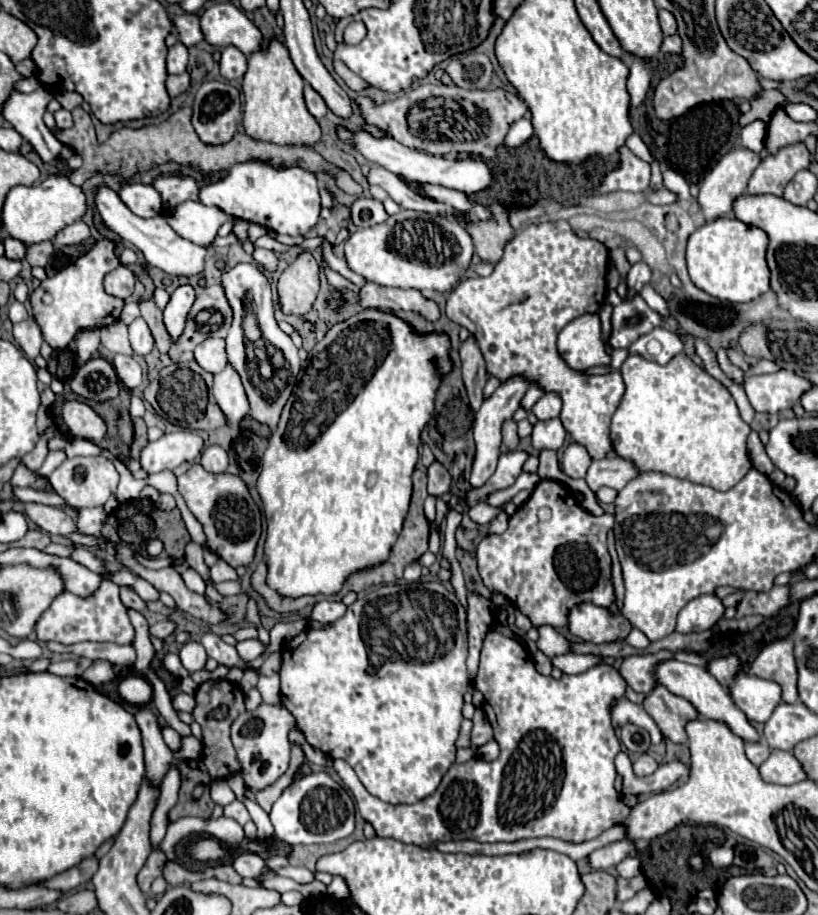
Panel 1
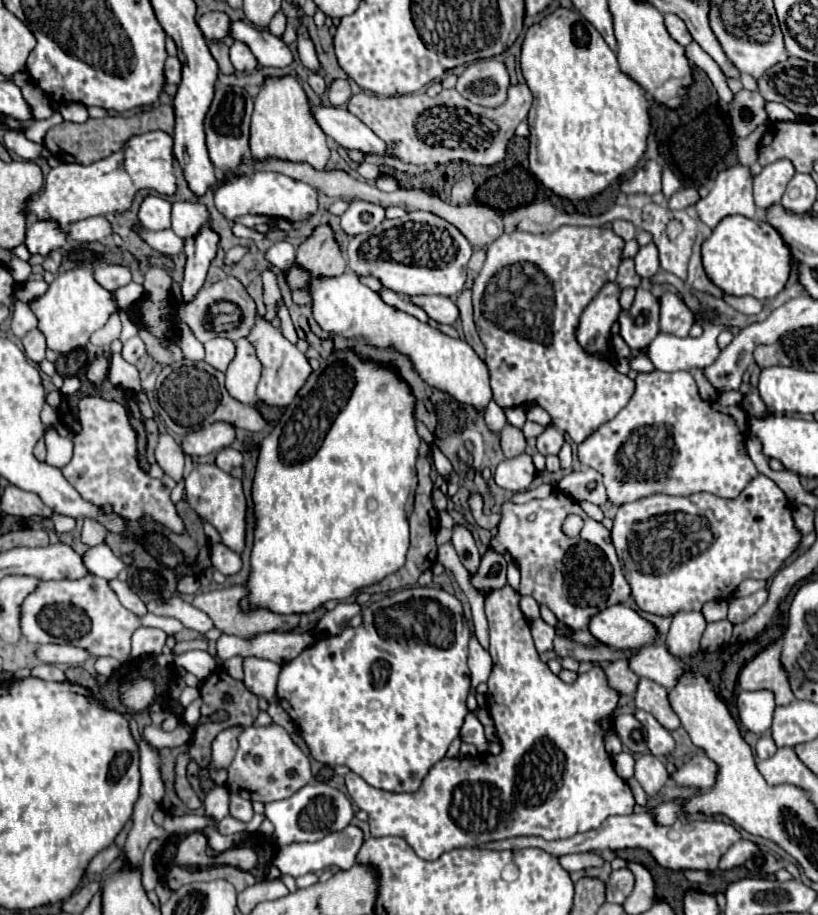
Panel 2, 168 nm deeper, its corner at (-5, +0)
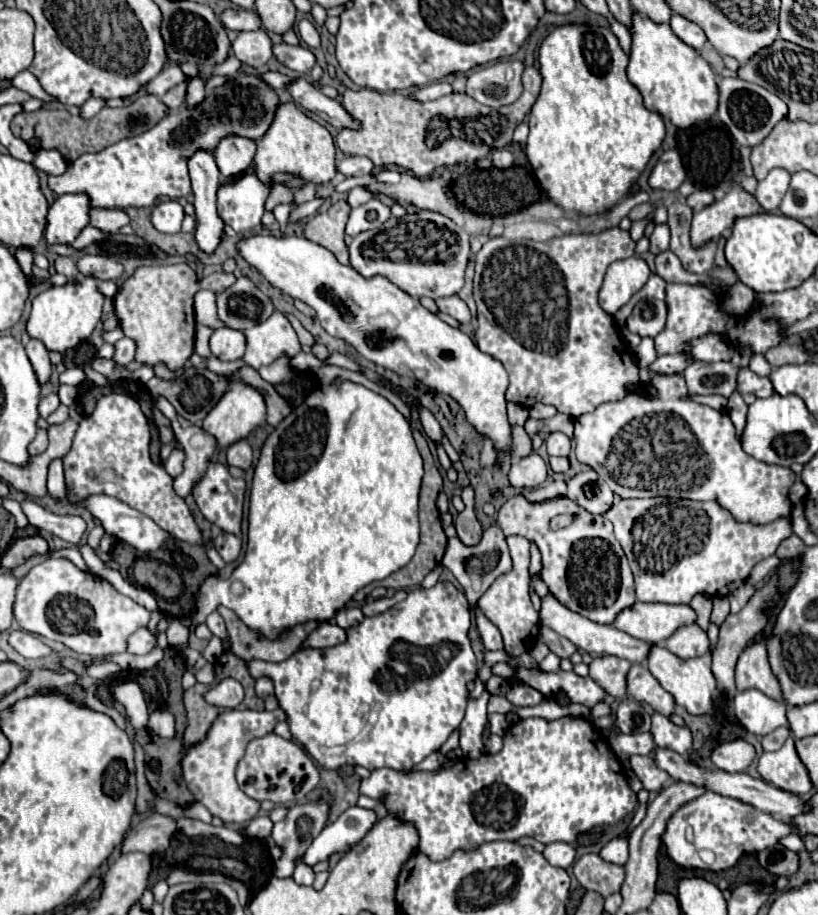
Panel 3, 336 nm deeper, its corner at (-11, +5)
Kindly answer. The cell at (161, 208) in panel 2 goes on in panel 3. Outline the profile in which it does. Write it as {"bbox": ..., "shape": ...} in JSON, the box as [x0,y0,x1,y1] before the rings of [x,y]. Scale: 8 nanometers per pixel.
{"bbox":[153,201,183,233],"shape":[[[163,201],[153,209],[153,227],[161,233],[179,233],[183,223],[183,207],[177,201]]]}

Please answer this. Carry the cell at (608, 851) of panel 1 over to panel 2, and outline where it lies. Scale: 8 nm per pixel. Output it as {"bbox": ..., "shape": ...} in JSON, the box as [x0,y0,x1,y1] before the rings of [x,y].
{"bbox":[559,854,605,872],"shape":[[[569,854],[569,856],[561,856],[559,858],[561,866],[569,872],[575,870],[585,870],[585,868],[599,868],[605,864],[605,860],[599,854]]]}

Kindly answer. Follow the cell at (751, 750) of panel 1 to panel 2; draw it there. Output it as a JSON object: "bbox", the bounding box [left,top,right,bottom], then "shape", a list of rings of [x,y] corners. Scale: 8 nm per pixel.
{"bbox":[755,736,777,760],"shape":[[[761,736],[759,742],[757,742],[755,752],[757,752],[757,756],[759,756],[761,760],[765,760],[765,758],[771,758],[771,754],[777,752],[777,746],[775,746],[775,742],[773,742],[771,736]]]}

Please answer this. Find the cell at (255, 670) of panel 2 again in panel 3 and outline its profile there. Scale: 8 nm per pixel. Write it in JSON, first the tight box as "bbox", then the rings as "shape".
{"bbox":[255,677,273,699],"shape":[[[267,677],[257,679],[257,683],[255,683],[255,693],[257,693],[257,697],[261,697],[261,699],[273,695],[273,683],[271,683]]]}

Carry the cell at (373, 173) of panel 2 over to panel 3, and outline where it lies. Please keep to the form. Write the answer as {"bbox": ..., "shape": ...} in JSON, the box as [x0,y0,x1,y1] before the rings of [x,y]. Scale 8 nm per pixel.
{"bbox":[337,157,373,177],"shape":[[[345,157],[343,161],[337,161],[337,171],[345,177],[369,175],[373,171],[373,163],[367,157]]]}

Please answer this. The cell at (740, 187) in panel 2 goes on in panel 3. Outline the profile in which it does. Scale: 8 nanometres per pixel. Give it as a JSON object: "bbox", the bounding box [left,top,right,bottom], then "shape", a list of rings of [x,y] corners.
{"bbox":[691,185,761,249],"shape":[[[733,185],[731,191],[703,211],[693,213],[691,221],[691,245],[695,249],[703,247],[707,241],[717,241],[725,229],[731,229],[735,219],[757,213],[761,207],[751,193],[745,193],[739,185]]]}

